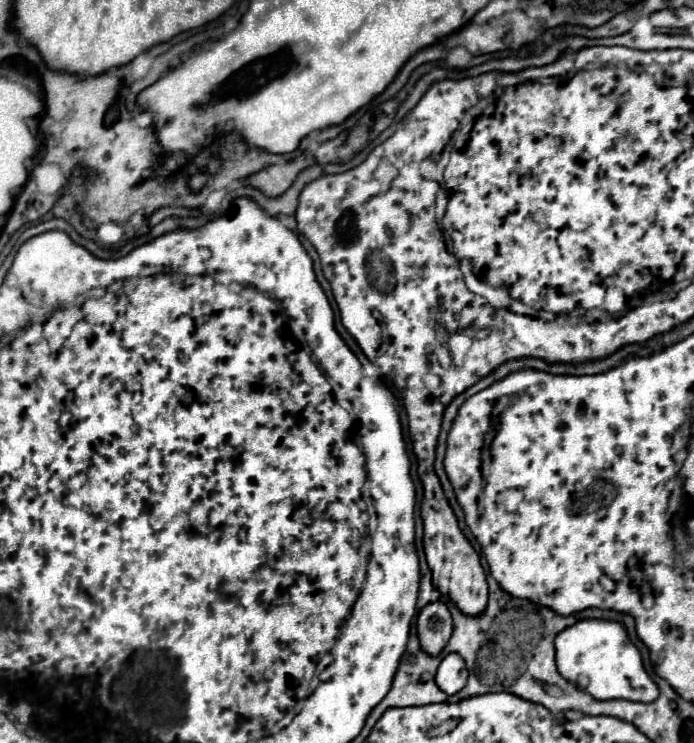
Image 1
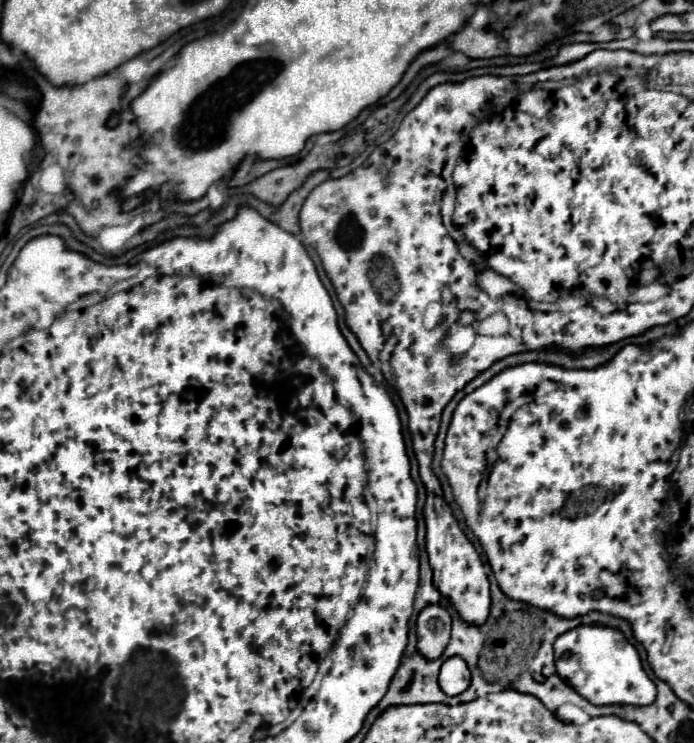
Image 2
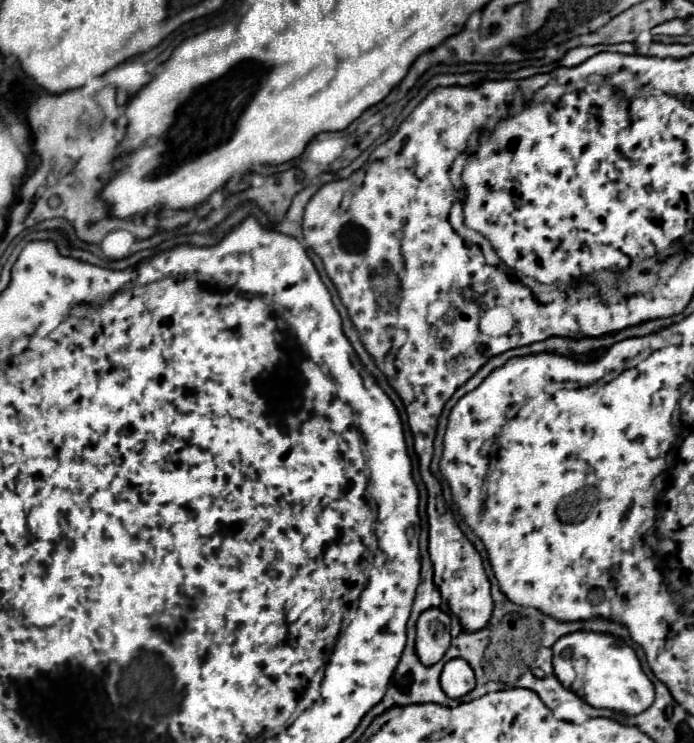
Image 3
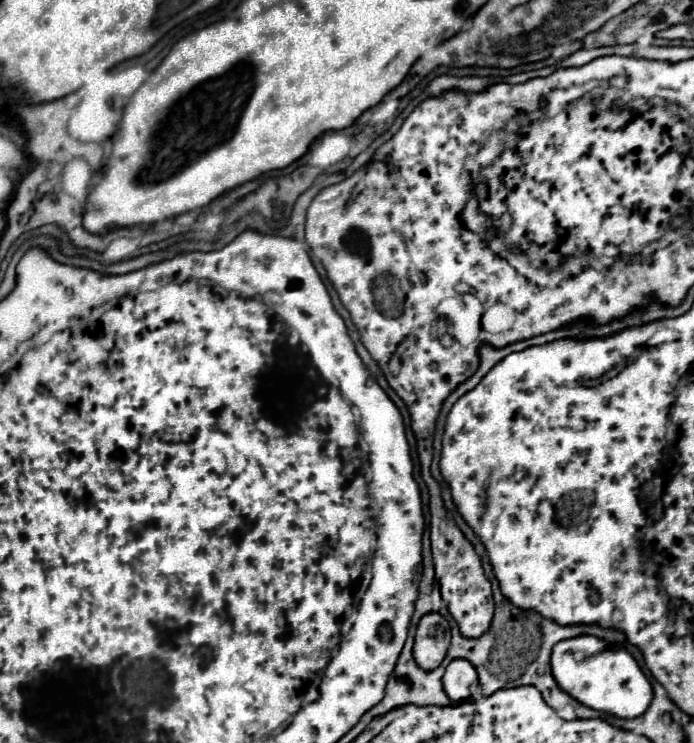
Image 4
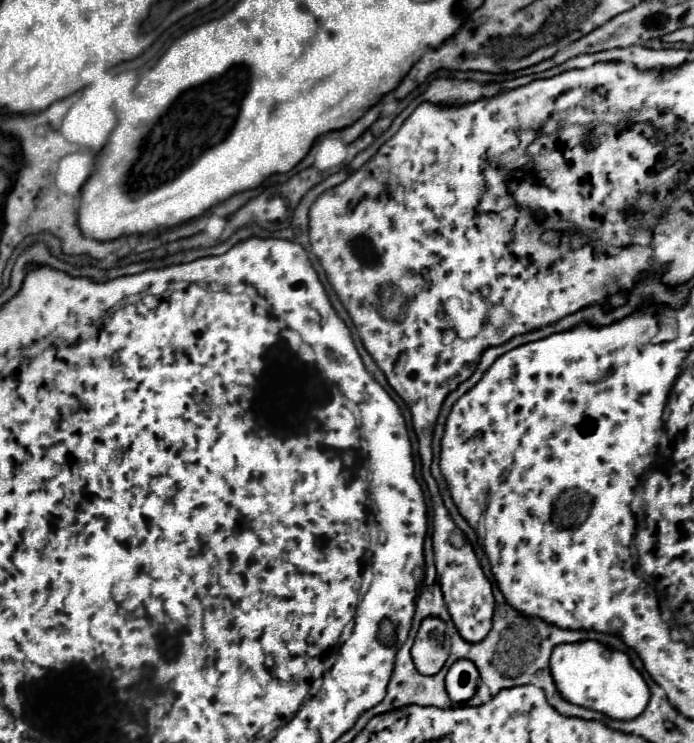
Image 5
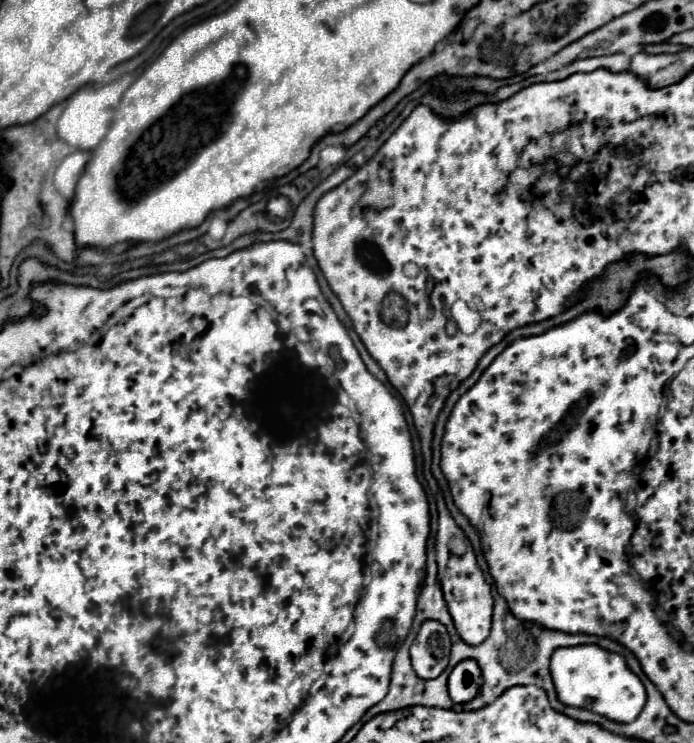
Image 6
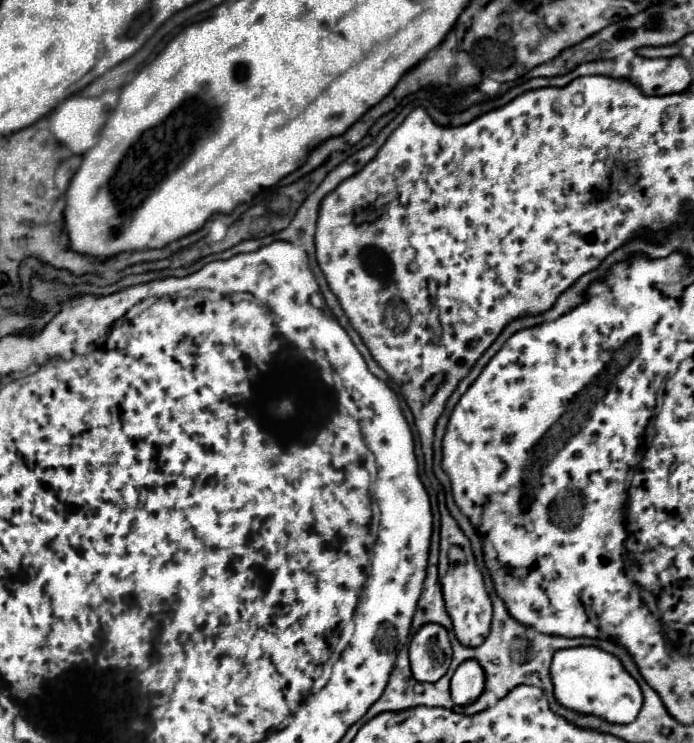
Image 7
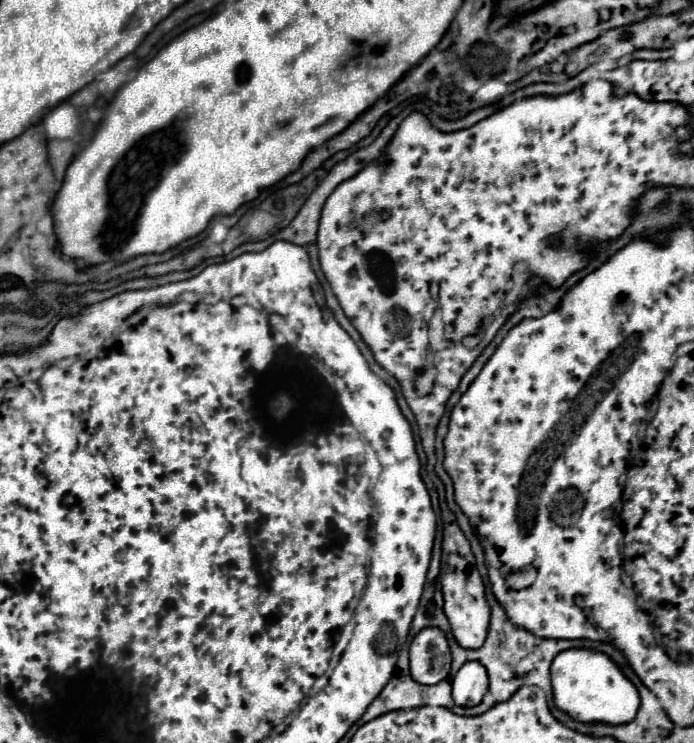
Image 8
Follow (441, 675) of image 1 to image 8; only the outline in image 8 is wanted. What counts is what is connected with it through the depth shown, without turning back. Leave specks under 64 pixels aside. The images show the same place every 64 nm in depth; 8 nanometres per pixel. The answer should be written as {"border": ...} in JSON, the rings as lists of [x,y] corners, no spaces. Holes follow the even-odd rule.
{"border":[[[466,662],[452,678],[452,698],[458,706],[476,706],[488,690],[488,674],[480,662]]]}

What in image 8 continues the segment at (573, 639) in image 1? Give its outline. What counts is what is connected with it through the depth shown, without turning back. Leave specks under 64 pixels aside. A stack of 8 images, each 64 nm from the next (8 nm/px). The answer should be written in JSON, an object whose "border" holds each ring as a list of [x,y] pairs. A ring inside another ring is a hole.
{"border":[[[590,648],[564,650],[552,660],[550,676],[556,706],[580,722],[604,722],[618,726],[636,718],[640,694],[636,686],[622,674],[616,662],[604,652]]]}

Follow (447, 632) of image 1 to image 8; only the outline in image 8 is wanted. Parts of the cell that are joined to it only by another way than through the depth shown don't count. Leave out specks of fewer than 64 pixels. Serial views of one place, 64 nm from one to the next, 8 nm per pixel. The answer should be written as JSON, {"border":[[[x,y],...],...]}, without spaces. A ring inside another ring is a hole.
{"border":[[[440,628],[420,630],[410,644],[410,674],[418,684],[438,684],[450,674],[450,648]]]}

